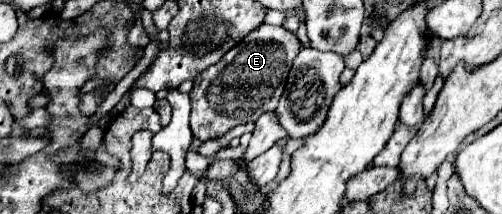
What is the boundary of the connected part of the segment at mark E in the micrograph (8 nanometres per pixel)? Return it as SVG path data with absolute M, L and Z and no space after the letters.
M261 24L243 44L237 44L217 64L195 78L191 90L191 130L199 140L215 140L231 128L255 122L261 114L273 112L285 90L285 80L295 56L301 50L297 36L285 28Z

